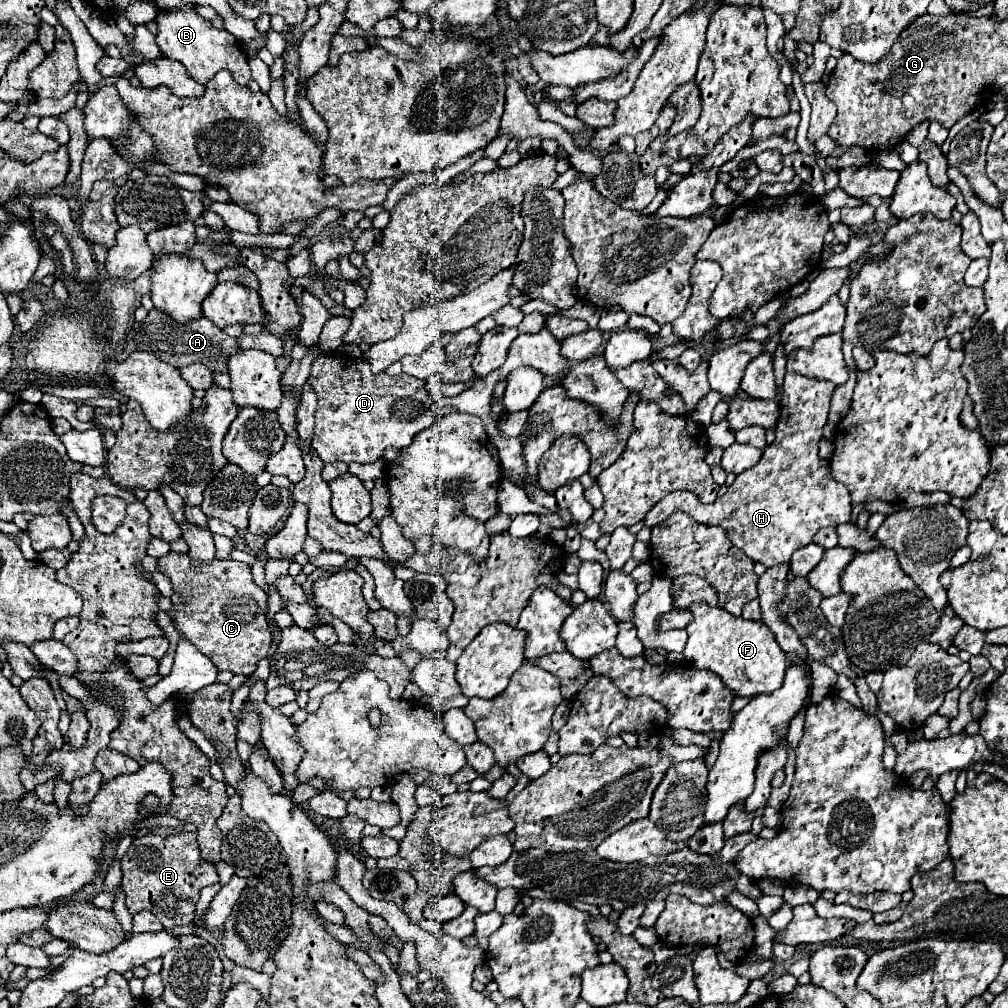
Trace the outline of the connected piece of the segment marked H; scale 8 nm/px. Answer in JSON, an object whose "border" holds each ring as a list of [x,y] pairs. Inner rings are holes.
{"border":[[[786,373],[776,441],[764,449],[764,457],[752,469],[742,471],[712,505],[704,505],[690,491],[672,491],[644,517],[644,525],[654,527],[674,511],[686,511],[698,523],[720,525],[726,537],[754,563],[772,567],[790,561],[796,549],[812,543],[818,529],[850,523],[850,493],[832,479],[830,465],[818,457],[818,441],[822,439],[834,389],[836,385],[830,381]]]}

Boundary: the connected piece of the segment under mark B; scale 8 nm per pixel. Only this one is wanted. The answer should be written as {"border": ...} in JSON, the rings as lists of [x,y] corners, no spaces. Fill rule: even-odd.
{"border":[[[190,7],[160,11],[156,17],[156,23],[158,23],[156,43],[162,51],[162,55],[168,59],[180,61],[198,83],[206,83],[218,71],[226,69],[232,73],[232,77],[236,79],[238,85],[248,85],[248,81],[250,81],[248,57],[232,33],[228,33],[226,29],[212,27],[206,19],[196,15],[194,9],[190,9]]]}

